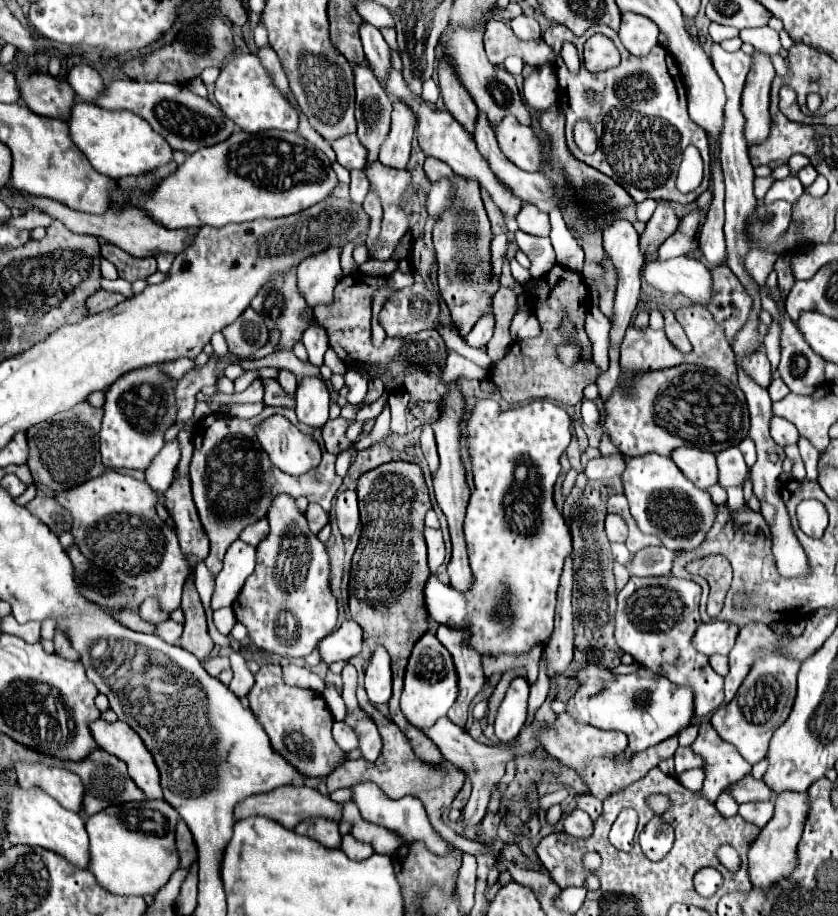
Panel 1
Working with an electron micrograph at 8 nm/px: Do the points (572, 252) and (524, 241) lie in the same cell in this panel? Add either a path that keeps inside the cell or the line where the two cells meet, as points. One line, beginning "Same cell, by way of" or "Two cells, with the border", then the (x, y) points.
Two cells, with the border (549, 236), (556, 254), (557, 264)

